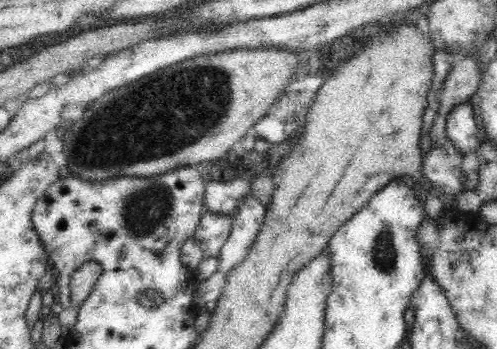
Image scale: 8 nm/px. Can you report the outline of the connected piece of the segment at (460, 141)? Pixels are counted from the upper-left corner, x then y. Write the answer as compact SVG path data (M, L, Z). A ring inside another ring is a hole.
M468 102L455 106L447 116L447 136L458 153L464 156L476 152L478 148L478 129L474 121L475 103Z

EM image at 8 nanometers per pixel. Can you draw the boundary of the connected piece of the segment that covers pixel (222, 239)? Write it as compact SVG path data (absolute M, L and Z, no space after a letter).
M204 212L193 238L202 248L203 259L220 256L220 250L230 236L232 225L232 214L219 216Z

